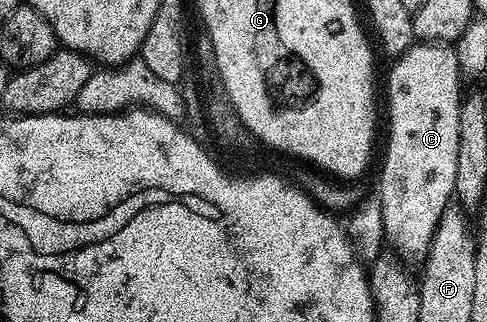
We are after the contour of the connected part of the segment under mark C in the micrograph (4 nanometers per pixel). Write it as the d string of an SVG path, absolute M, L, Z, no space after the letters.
M419 42L407 49L404 54L394 59L391 71L387 74L387 155L383 158L383 167L379 170L379 187L377 193L381 200L381 216L385 224L385 239L390 249L404 260L416 258L422 260L427 256L427 249L433 240L433 232L437 232L437 224L441 216L452 205L455 198L455 185L457 184L457 116L459 115L459 103L461 101L461 89L459 90L459 65L454 49L450 45L437 42Z

